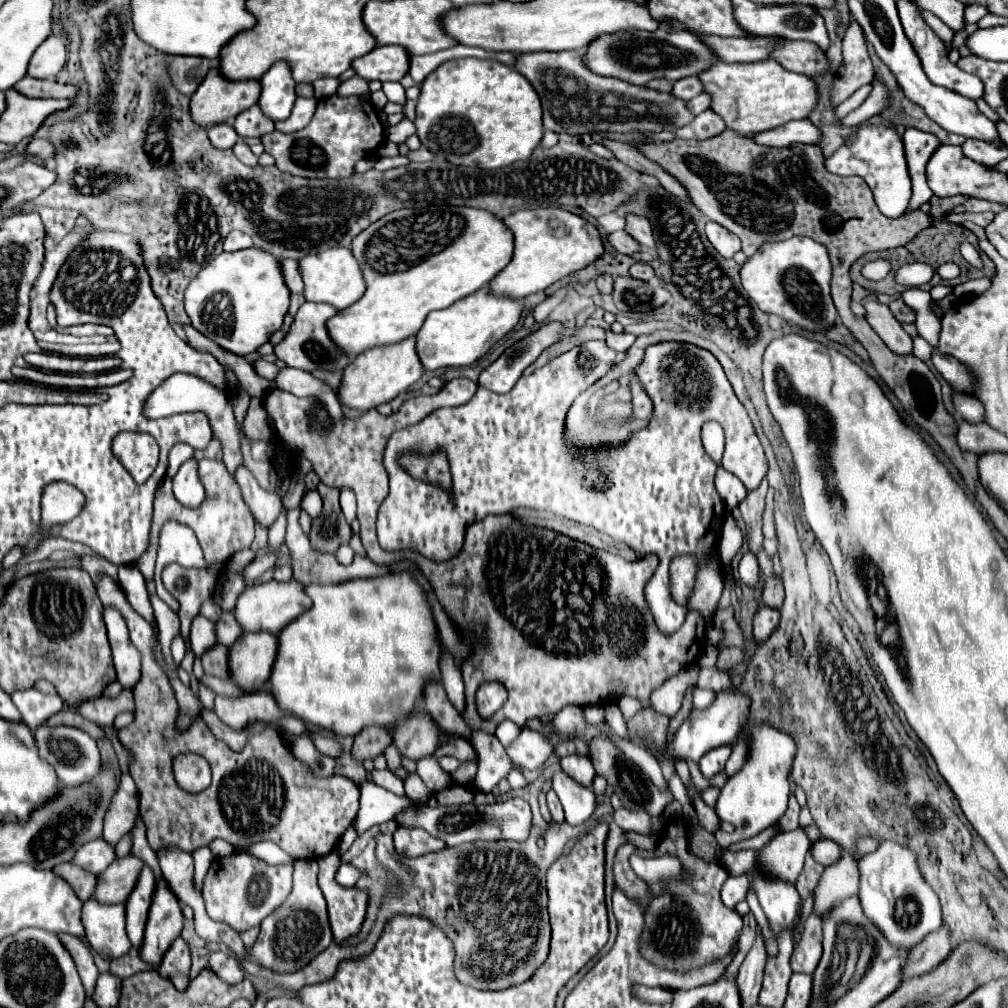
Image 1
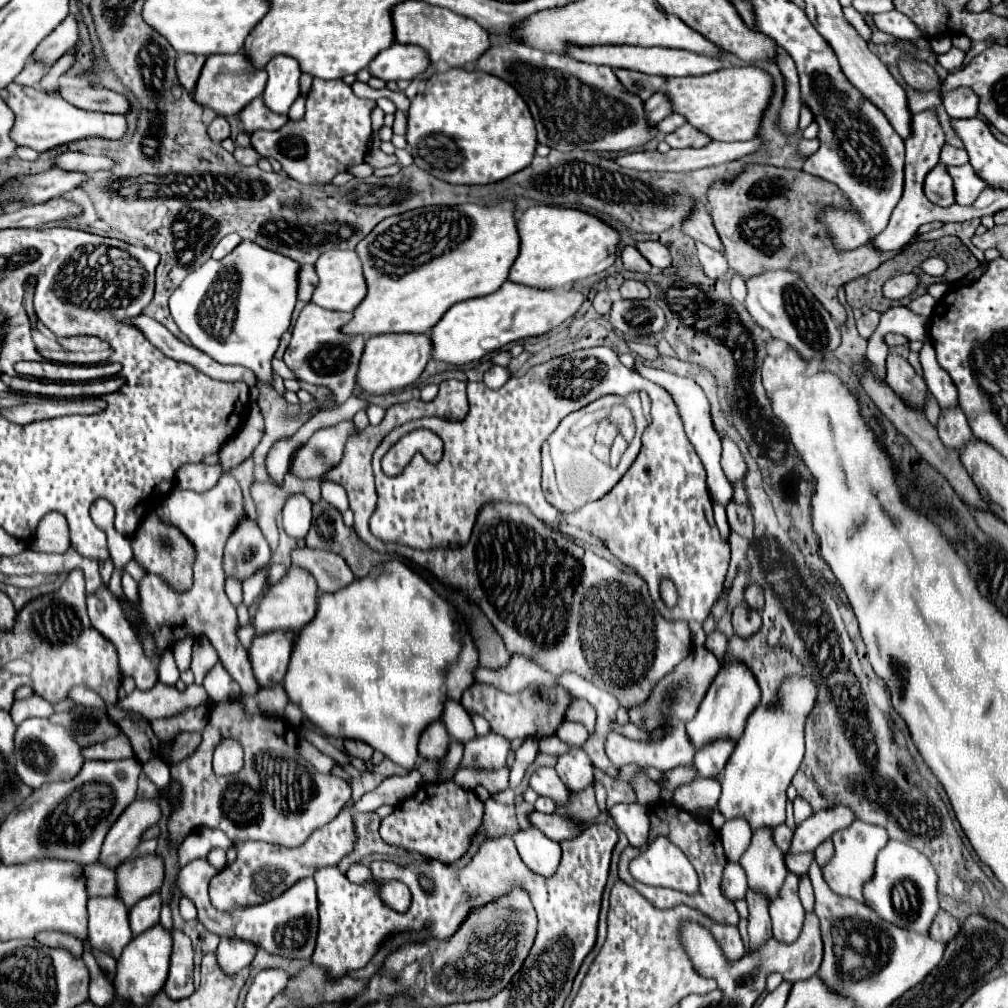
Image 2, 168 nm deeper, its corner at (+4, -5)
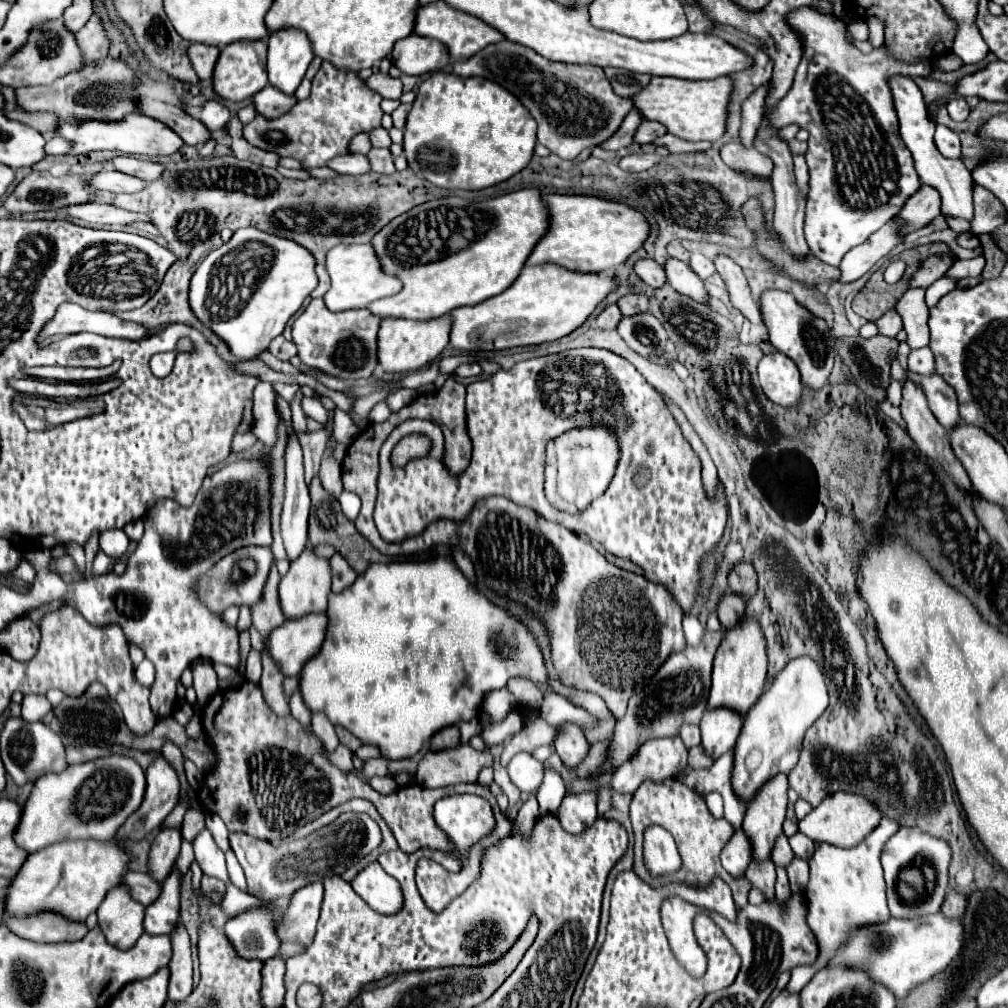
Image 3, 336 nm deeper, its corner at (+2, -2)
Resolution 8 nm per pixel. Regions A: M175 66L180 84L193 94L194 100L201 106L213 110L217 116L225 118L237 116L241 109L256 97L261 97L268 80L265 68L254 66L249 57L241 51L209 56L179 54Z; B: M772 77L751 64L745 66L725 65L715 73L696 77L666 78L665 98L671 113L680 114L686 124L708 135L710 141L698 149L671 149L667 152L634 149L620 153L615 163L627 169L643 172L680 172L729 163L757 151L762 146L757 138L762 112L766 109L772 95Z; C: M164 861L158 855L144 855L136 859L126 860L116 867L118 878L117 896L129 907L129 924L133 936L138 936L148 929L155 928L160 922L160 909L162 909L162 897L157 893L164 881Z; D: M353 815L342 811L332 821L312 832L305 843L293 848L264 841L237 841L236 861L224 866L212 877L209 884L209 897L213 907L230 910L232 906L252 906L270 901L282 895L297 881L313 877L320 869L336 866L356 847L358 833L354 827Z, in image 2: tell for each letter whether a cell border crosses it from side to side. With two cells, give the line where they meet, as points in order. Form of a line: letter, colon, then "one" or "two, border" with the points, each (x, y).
A: two, border (207, 56), (192, 91), (193, 93)
B: two, border (756, 138), (738, 141), (713, 141)
C: two, border (156, 892), (144, 896), (129, 908)
D: one

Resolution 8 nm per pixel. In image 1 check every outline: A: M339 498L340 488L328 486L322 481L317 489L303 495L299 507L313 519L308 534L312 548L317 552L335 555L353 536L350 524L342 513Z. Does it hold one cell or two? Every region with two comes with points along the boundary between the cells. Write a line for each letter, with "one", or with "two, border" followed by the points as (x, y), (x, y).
A: two, border (317, 489), (322, 496), (323, 510), (313, 519)

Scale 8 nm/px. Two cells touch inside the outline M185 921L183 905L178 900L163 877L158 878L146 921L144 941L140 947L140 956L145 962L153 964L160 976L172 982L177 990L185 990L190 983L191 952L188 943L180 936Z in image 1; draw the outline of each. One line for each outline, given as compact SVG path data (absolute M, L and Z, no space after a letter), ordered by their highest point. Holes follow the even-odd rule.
M163 877L158 878L146 921L140 956L157 967L173 940L181 936L185 921L183 905Z
M181 937L173 940L160 964L155 967L160 976L172 982L177 990L185 990L190 983L191 952Z

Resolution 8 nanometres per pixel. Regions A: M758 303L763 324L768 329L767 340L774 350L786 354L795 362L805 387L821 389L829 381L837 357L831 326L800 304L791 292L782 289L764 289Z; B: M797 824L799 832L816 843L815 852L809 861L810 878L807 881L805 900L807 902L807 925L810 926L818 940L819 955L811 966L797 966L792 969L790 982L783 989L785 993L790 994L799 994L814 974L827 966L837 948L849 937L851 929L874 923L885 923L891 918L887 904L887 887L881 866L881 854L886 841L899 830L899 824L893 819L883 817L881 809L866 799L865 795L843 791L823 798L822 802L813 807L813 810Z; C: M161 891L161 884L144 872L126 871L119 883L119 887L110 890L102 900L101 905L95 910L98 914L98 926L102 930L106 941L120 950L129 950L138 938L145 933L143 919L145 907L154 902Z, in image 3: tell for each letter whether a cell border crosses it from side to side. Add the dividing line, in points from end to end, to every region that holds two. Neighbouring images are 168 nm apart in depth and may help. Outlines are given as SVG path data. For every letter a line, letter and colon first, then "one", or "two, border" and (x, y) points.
A: one
B: two, border (882, 816), (878, 823), (855, 845), (841, 846), (825, 841), (816, 844)
C: two, border (119, 887), (124, 886), (129, 895), (144, 907)

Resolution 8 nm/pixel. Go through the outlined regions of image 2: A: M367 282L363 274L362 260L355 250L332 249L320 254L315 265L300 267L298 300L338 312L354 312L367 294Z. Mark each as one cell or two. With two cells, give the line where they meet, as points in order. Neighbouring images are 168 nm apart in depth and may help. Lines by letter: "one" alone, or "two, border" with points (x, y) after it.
A: two, border (315, 265), (314, 269), (318, 281), (311, 294), (311, 301)

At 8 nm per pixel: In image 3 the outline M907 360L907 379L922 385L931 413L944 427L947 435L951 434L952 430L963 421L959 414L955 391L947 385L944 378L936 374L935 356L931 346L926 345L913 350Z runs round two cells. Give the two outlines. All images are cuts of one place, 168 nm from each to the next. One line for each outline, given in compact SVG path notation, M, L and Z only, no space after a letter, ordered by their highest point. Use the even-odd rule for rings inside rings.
M926 345L909 353L907 369L913 374L935 375L935 356L931 346Z
M907 372L907 379L922 385L923 393L927 398L927 405L930 405L931 413L941 426L946 430L947 435L952 433L960 423L963 423L959 414L958 399L955 391L944 378L939 375L918 375Z

